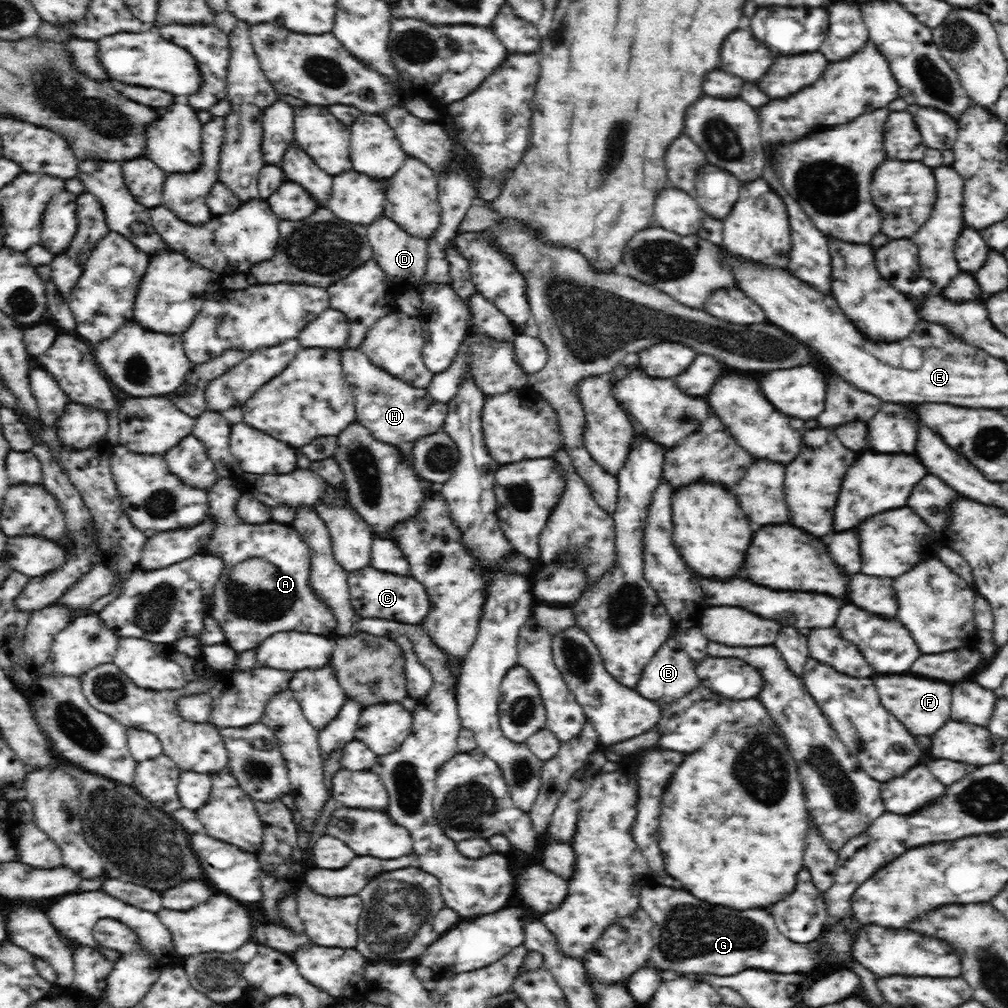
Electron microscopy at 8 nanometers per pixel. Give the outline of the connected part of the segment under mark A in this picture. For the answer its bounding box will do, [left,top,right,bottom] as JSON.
[204,476,337,671]

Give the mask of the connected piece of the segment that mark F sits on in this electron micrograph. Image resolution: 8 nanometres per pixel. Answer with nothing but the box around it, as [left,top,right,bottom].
[874,676,952,736]

